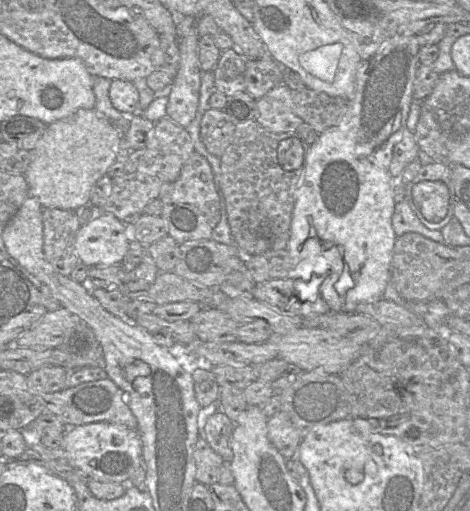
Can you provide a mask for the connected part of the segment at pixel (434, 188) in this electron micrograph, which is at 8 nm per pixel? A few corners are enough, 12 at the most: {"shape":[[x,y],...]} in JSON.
{"shape":[[442,181],[413,187],[415,206],[432,223],[448,213],[450,193]]}

